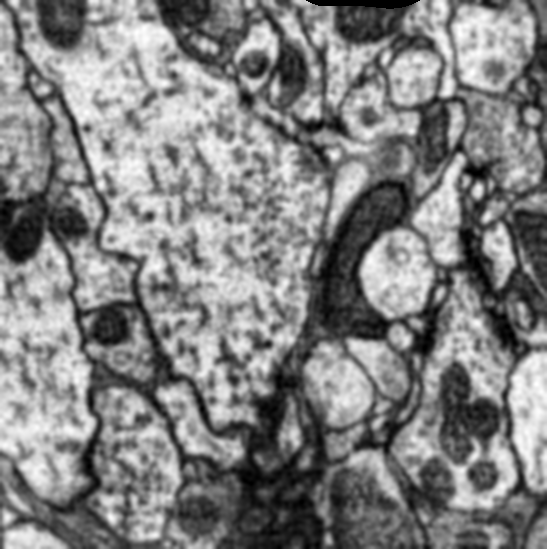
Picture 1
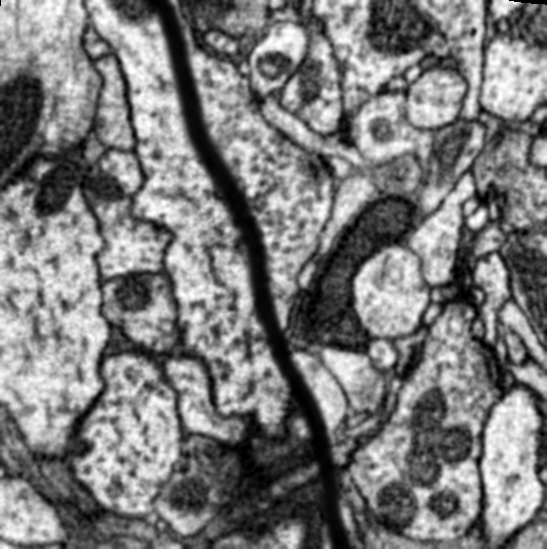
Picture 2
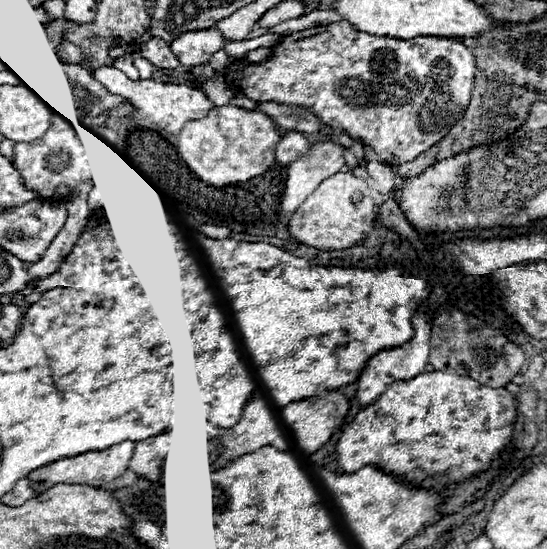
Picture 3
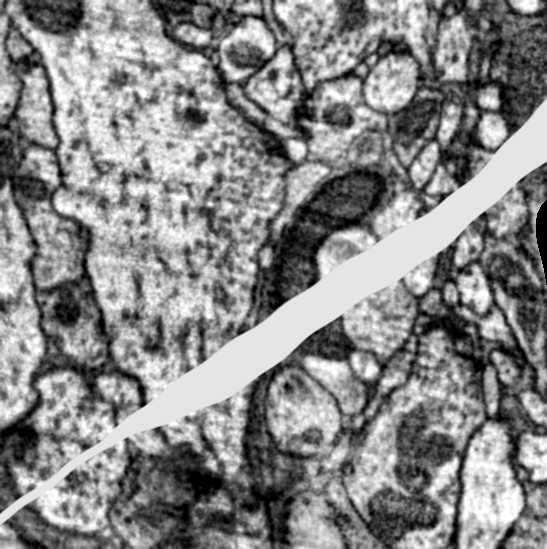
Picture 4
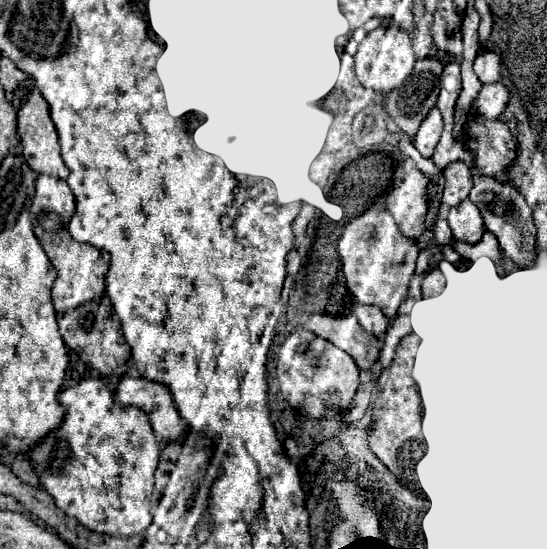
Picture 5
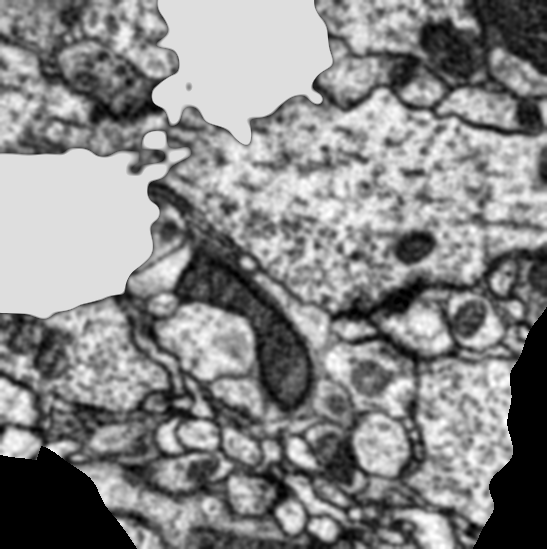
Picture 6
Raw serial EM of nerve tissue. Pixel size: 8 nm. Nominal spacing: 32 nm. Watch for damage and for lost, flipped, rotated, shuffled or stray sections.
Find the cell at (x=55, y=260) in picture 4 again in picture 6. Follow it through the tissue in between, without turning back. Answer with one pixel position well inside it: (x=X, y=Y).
(x=346, y=77)

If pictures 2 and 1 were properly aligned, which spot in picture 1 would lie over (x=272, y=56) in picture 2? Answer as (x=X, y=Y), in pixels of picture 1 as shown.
(x=254, y=54)

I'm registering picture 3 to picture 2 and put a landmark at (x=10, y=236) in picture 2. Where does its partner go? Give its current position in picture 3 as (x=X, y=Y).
(x=259, y=538)

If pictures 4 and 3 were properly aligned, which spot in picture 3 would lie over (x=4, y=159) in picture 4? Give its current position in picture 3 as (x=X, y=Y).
(x=144, y=494)

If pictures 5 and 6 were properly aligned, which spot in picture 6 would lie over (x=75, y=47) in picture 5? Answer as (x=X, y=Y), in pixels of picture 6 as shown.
(x=544, y=182)

